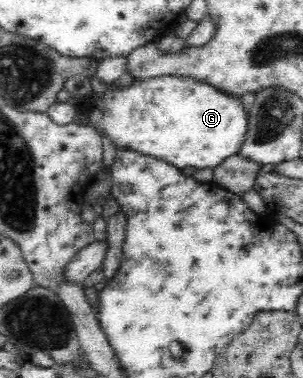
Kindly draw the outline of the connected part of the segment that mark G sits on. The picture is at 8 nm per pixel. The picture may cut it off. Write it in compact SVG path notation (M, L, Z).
M159 76L156 78L133 79L131 85L117 87L107 84L102 94L93 91L80 98L76 104L77 114L87 118L87 124L99 135L106 136L116 148L127 148L153 159L161 159L177 169L194 167L197 170L215 168L225 157L235 154L243 145L247 133L247 114L241 100L211 87L211 84L190 77Z

